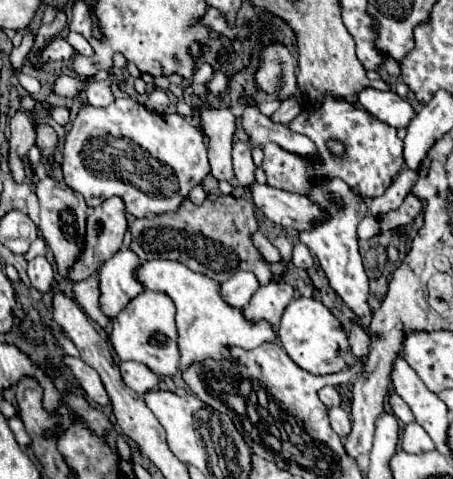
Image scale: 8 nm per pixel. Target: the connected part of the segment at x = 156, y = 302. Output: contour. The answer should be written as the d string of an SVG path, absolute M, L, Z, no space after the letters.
M145 289L129 301L129 305L113 319L111 345L121 361L139 361L147 365L159 377L175 375L179 369L177 329L175 329L175 307L169 295Z

